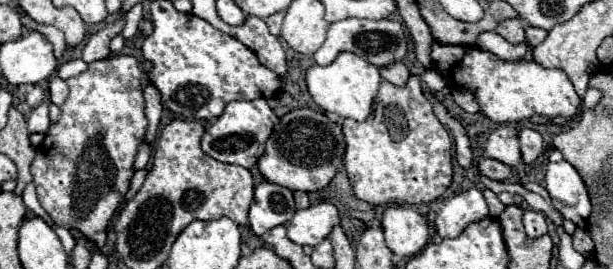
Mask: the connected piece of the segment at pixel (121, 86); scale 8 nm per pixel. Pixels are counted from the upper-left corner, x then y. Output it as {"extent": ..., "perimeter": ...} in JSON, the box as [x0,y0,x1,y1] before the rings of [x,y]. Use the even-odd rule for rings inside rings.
{"extent":[31,54,147,246],"perimeter":[[[127,54],[91,62],[85,72],[69,78],[69,98],[61,106],[61,118],[45,134],[31,166],[45,212],[59,226],[81,230],[95,246],[107,240],[107,224],[129,190],[133,162],[147,132],[141,78],[137,58]],[[99,138],[107,156],[99,156]]]}

